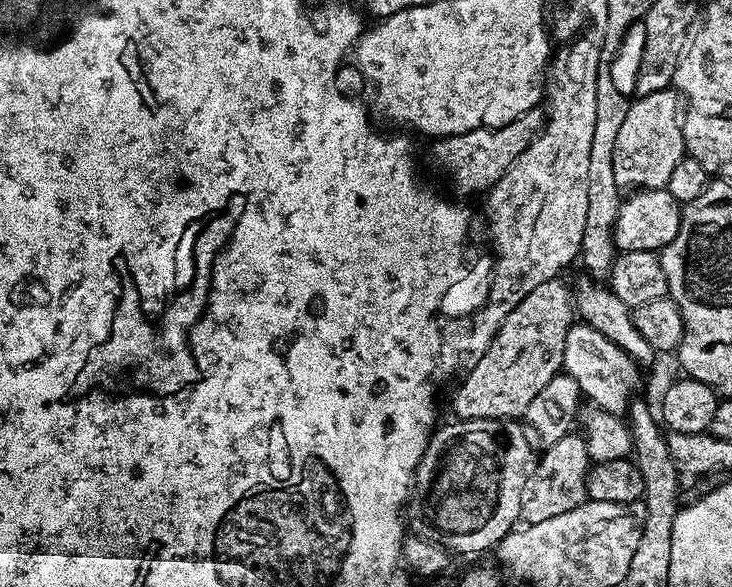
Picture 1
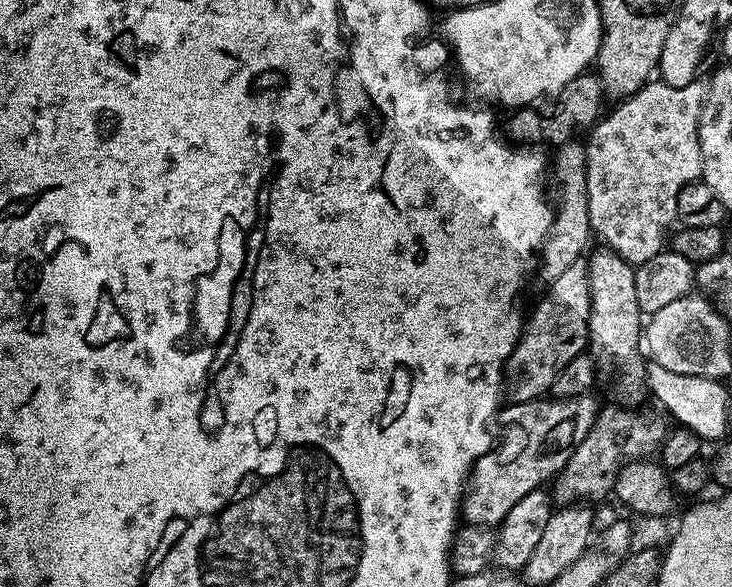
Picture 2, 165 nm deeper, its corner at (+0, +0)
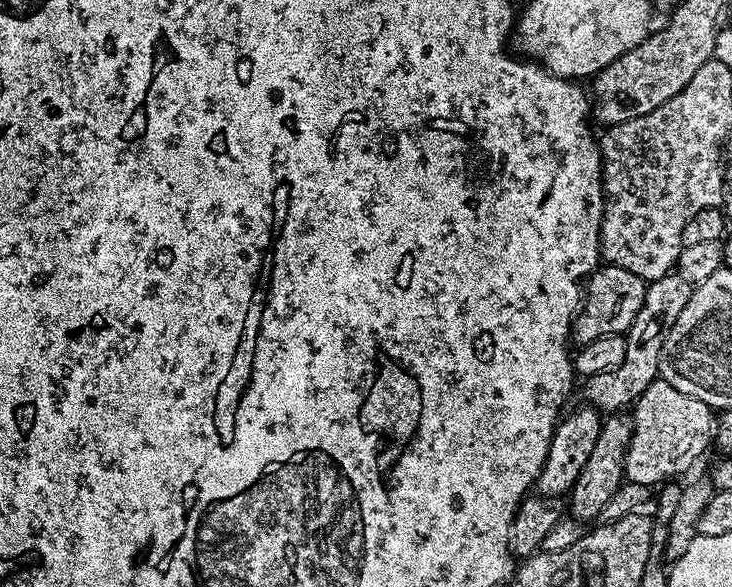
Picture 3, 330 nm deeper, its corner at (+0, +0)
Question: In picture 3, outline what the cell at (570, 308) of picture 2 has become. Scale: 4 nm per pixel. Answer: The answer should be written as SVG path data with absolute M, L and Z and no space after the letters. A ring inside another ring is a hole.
M604 264L597 267L586 281L580 311L572 321L571 343L579 346L606 334L627 333L628 327L638 318L638 310L642 310L647 289L645 280L638 278L638 274L630 274L630 270L622 270L622 266Z

